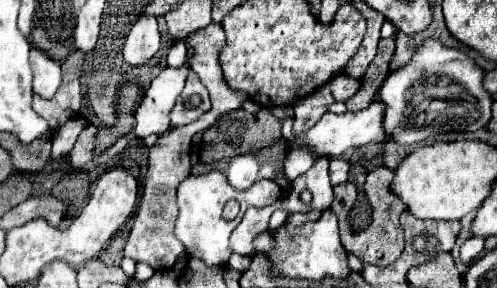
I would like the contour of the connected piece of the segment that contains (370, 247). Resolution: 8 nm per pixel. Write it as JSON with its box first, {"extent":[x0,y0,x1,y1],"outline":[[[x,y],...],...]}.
{"extent":[331,167,405,265],"outline":[[[379,167],[375,171],[371,171],[367,175],[367,181],[363,185],[363,191],[365,191],[365,197],[369,199],[371,207],[373,207],[373,213],[371,213],[371,223],[361,229],[361,231],[353,231],[351,229],[351,223],[347,219],[351,207],[355,205],[355,199],[357,199],[357,189],[353,183],[341,183],[337,187],[333,187],[333,193],[335,193],[335,199],[331,203],[331,211],[337,215],[339,219],[339,231],[341,231],[341,243],[345,245],[347,251],[355,253],[359,259],[367,261],[367,263],[373,263],[373,265],[389,265],[393,263],[399,255],[401,255],[401,249],[403,249],[403,233],[401,233],[401,227],[399,227],[399,215],[403,213],[405,205],[401,203],[399,197],[395,197],[389,189],[389,183],[393,179],[393,171],[387,169],[387,167]]]}

